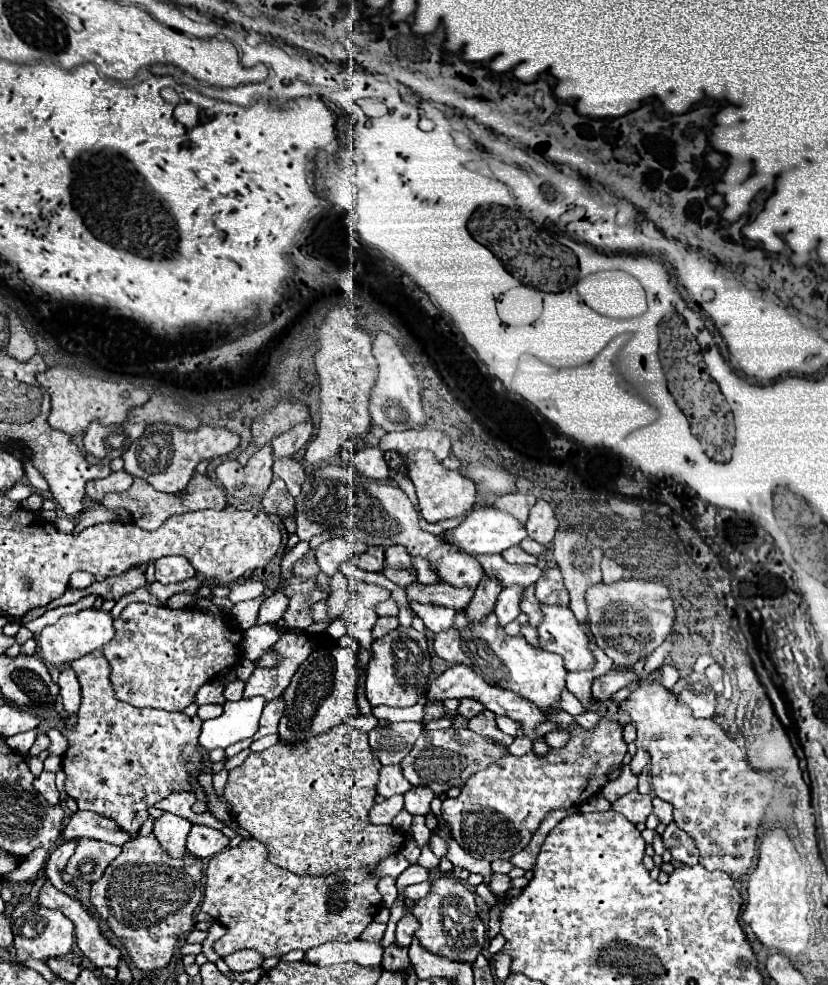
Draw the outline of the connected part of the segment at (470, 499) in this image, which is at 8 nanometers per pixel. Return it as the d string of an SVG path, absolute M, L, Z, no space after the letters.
M424 450L408 452L404 466L408 470L410 480L416 486L420 514L426 522L456 518L456 516L462 516L462 514L474 510L474 506L476 506L476 486L474 486L474 482L468 480L466 476L442 466L442 462L438 462L436 456L432 456L432 452L424 452Z

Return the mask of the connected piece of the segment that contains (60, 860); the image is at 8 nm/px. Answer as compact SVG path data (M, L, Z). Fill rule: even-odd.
M62 842L48 858L48 864L46 864L46 876L48 880L54 884L54 888L70 894L72 898L78 898L76 892L68 892L68 884L62 880L62 872L70 860L70 856L74 854L74 842Z

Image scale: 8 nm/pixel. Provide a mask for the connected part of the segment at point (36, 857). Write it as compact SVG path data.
M38 848L36 852L32 852L28 856L28 860L24 864L20 864L20 868L16 868L14 872L6 874L4 883L9 882L26 882L26 880L32 880L36 876L36 872L42 868L42 864L46 862L46 856L48 856L48 850L44 848Z

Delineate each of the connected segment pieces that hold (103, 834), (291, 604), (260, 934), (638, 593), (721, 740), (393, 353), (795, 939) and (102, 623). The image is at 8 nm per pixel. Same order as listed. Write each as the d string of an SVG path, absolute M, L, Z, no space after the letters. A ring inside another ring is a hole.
M80 810L70 818L68 826L62 832L62 838L64 840L94 838L118 846L124 846L128 840L132 840L132 836L120 830L120 826L114 820L100 816L96 812L80 812Z
M292 576L284 580L284 594L288 596L288 608L282 616L288 628L304 632L314 620L310 616L310 608L316 602L324 602L328 598L328 592L320 590L316 578L302 578Z
M250 838L242 840L236 848L226 848L226 850L222 850L220 854L214 854L214 856L210 858L210 862L208 862L208 868L206 868L206 890L204 890L204 900L202 900L202 906L200 906L200 908L202 908L202 912L210 914L214 920L218 920L220 924L226 926L226 934L214 944L216 954L218 954L220 958L226 958L228 954L238 952L238 950L242 950L242 948L254 948L254 950L258 950L262 956L270 958L270 956L284 956L284 954L290 952L290 950L304 950L304 952L306 952L306 950L310 950L310 948L314 948L314 946L320 946L320 944L324 944L324 942L332 942L332 940L348 942L348 934L362 934L364 928L372 922L374 914L376 914L376 912L380 910L380 906L382 906L382 896L380 896L380 892L376 890L378 878L370 874L370 868L376 868L376 864L370 864L370 866L366 866L366 868L348 868L348 870L344 870L340 876L338 876L338 872L324 874L324 876L310 876L310 874L298 876L298 874L294 874L294 872L288 872L288 870L284 870L284 868L272 864L272 862L268 860L268 850L266 850L266 846L264 846L262 842L250 840Z
M630 578L614 584L596 584L586 592L586 606L596 646L602 648L614 664L634 664L636 660L644 660L672 632L674 606L670 590L658 582Z
M660 668L634 678L638 688L626 698L626 710L632 716L638 738L636 746L642 746L652 756L652 788L658 798L674 806L674 822L694 840L700 852L700 864L706 870L722 870L726 874L744 876L752 866L758 828L766 810L766 804L772 798L772 782L748 766L744 752L738 744L726 736L726 732L714 720L696 720L686 704L680 704L678 698L662 686Z
M376 332L376 338L372 340L372 354L378 362L378 378L370 392L370 416L376 426L386 428L386 432L398 432L398 430L410 430L424 426L424 410L420 402L420 386L416 372L412 364L402 354L396 340L386 332Z
M772 828L762 834L758 846L758 864L748 876L748 902L744 920L750 924L756 938L784 956L798 956L810 940L810 904L806 894L808 870L796 852L794 842L782 828Z
M88 608L82 610L78 614L68 614L62 616L58 620L58 624L54 626L46 626L40 636L38 636L38 646L40 646L40 654L46 662L50 662L52 666L62 666L62 664L70 664L72 660L86 656L94 650L100 650L106 642L110 642L114 638L114 626L112 626L114 618L110 616L110 612L102 610L102 608Z

